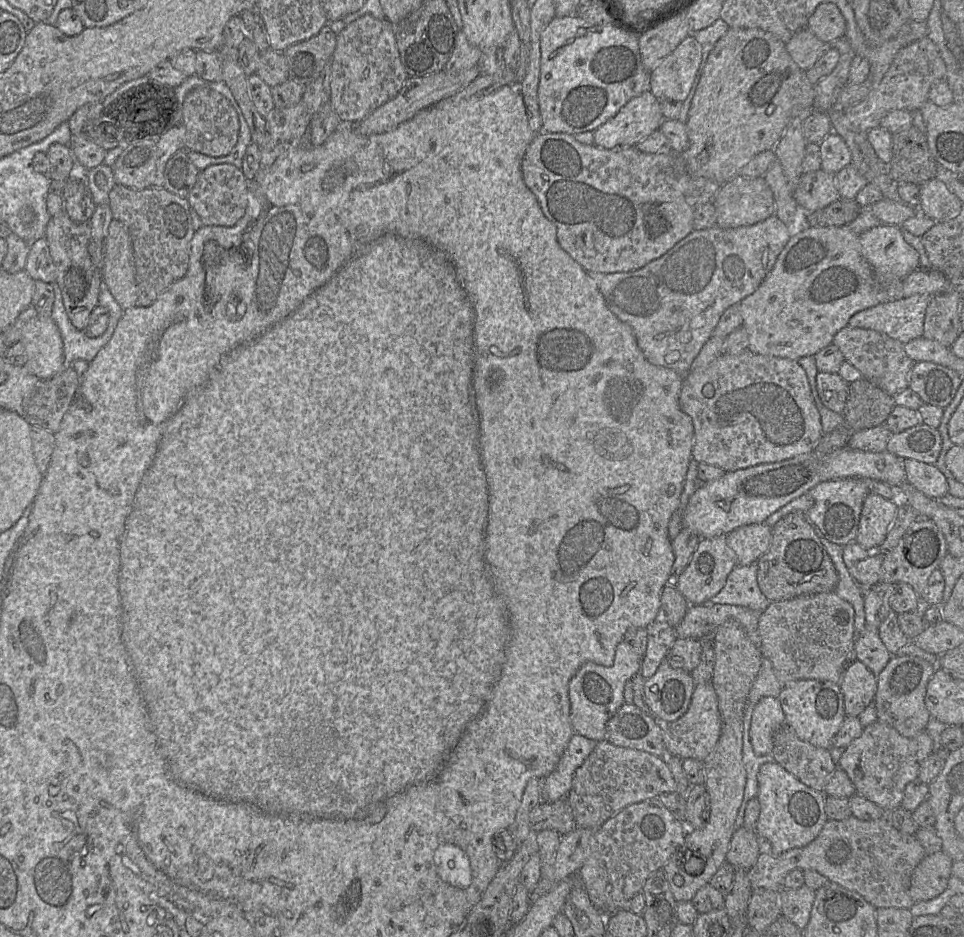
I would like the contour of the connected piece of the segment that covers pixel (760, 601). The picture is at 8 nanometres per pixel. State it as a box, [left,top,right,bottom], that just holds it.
[704,562,771,612]

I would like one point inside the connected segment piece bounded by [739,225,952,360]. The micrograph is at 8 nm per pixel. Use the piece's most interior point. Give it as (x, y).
(820, 280)

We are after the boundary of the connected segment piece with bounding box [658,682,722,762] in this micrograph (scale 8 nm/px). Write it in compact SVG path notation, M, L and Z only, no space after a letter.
M711 682L695 685L689 708L683 716L669 724L658 720L658 724L662 728L663 741L669 754L681 759L692 758L704 762L712 753L722 729L722 718L718 707L718 699Z

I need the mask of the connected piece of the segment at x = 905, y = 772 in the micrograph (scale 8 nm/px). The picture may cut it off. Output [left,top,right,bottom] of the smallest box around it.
[837,721,920,813]

